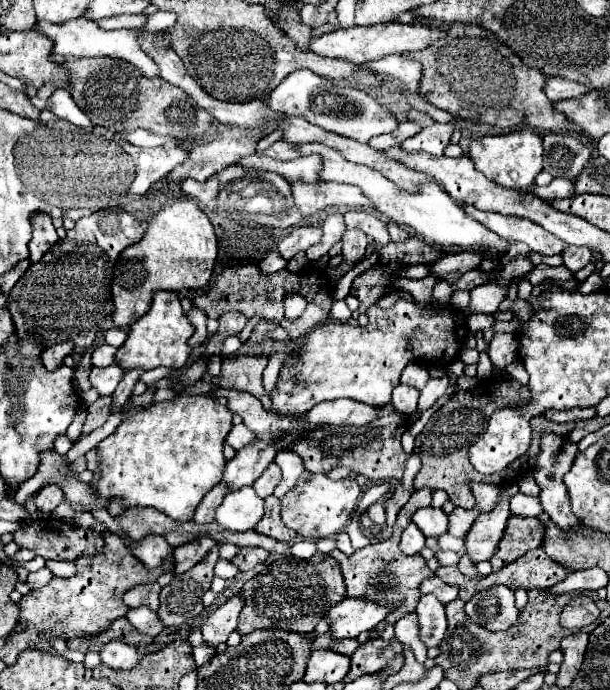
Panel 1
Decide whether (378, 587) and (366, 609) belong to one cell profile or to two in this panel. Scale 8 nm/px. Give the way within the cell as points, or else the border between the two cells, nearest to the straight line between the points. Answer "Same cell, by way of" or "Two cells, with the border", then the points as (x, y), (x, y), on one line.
Two cells, with the border (351, 597), (369, 598), (380, 604), (392, 604)

